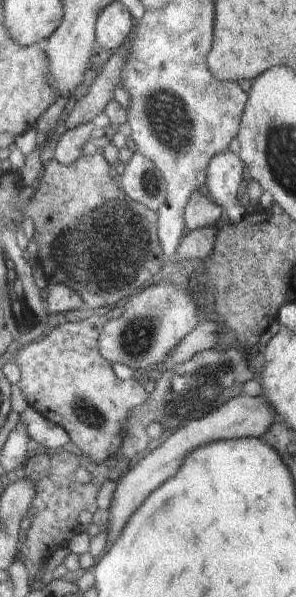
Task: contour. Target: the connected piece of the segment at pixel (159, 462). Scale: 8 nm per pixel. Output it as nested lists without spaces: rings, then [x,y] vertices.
[[[243,393],[237,396],[237,398],[221,404],[211,414],[207,414],[207,416],[203,416],[199,420],[186,422],[181,428],[177,428],[159,448],[152,450],[145,458],[141,458],[135,466],[128,468],[126,473],[117,481],[113,500],[111,500],[111,506],[107,512],[108,520],[104,526],[107,532],[106,548],[111,548],[115,544],[115,540],[121,536],[125,524],[127,524],[131,515],[135,514],[137,508],[145,502],[147,496],[177,474],[177,470],[181,468],[183,458],[189,452],[193,452],[195,448],[205,446],[209,442],[217,442],[217,440],[262,437],[277,420],[277,412],[267,402],[267,398],[263,398],[261,395],[250,397]]]

